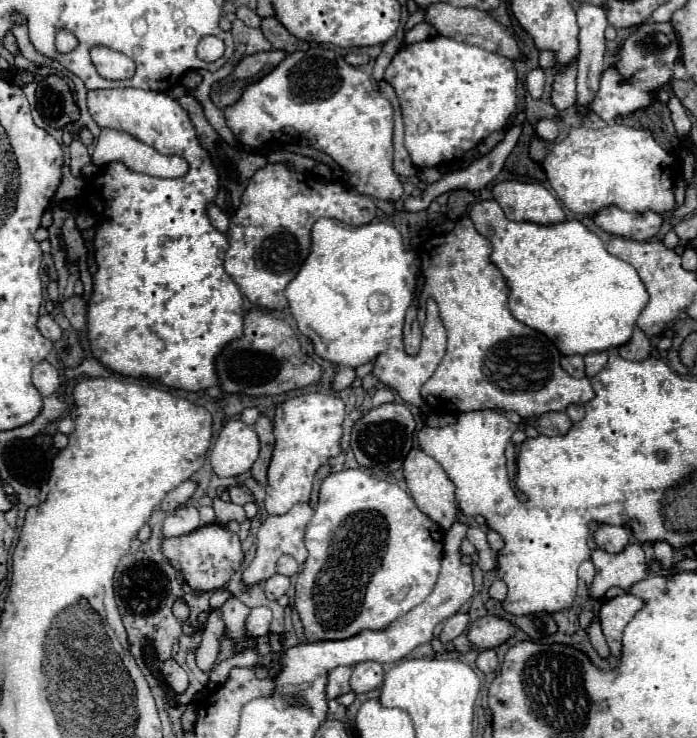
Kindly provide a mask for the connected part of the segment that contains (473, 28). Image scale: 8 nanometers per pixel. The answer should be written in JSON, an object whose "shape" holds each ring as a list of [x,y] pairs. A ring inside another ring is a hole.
{"shape":[[[435,3],[425,9],[425,21],[429,25],[433,25],[435,31],[443,37],[449,37],[455,41],[465,41],[469,45],[477,45],[477,47],[493,51],[493,53],[503,53],[509,59],[523,59],[513,35],[501,23],[497,23],[489,13],[479,11],[475,7],[453,7],[449,3]]]}

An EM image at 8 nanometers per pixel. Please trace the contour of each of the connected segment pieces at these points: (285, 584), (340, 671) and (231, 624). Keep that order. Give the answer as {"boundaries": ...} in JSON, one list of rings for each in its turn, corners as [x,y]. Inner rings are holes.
{"boundaries":[[[[273,575],[271,579],[265,581],[265,587],[263,587],[263,589],[265,589],[265,595],[267,595],[269,599],[279,599],[281,595],[287,593],[289,585],[291,585],[289,577],[285,577],[285,575]]],[[[335,667],[329,671],[329,677],[327,677],[327,697],[329,699],[335,699],[347,691],[351,691],[349,687],[349,677],[351,677],[351,667]]],[[[229,597],[225,605],[221,607],[221,613],[223,613],[223,623],[225,623],[225,635],[235,643],[233,653],[241,653],[253,647],[247,635],[247,629],[245,629],[249,607],[245,607],[237,597]]]]}

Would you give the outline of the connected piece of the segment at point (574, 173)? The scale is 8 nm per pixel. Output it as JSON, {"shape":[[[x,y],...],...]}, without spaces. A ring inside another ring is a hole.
{"shape":[[[611,123],[605,129],[597,129],[597,131],[589,127],[571,129],[565,141],[553,145],[547,159],[543,161],[543,169],[559,199],[565,203],[569,211],[577,215],[593,215],[605,205],[615,205],[623,211],[633,211],[633,213],[655,211],[657,215],[661,215],[663,221],[667,221],[675,211],[673,183],[675,183],[677,161],[669,151],[665,151],[655,141],[649,129],[633,129],[623,123]]]}

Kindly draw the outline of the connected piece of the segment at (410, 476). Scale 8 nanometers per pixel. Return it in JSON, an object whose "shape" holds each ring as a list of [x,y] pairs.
{"shape":[[[411,449],[411,453],[405,457],[403,463],[403,475],[407,481],[407,487],[417,503],[417,507],[431,519],[435,521],[443,531],[449,531],[449,527],[457,519],[457,509],[455,509],[455,485],[443,471],[443,467],[429,455],[425,455],[421,449]]]}

